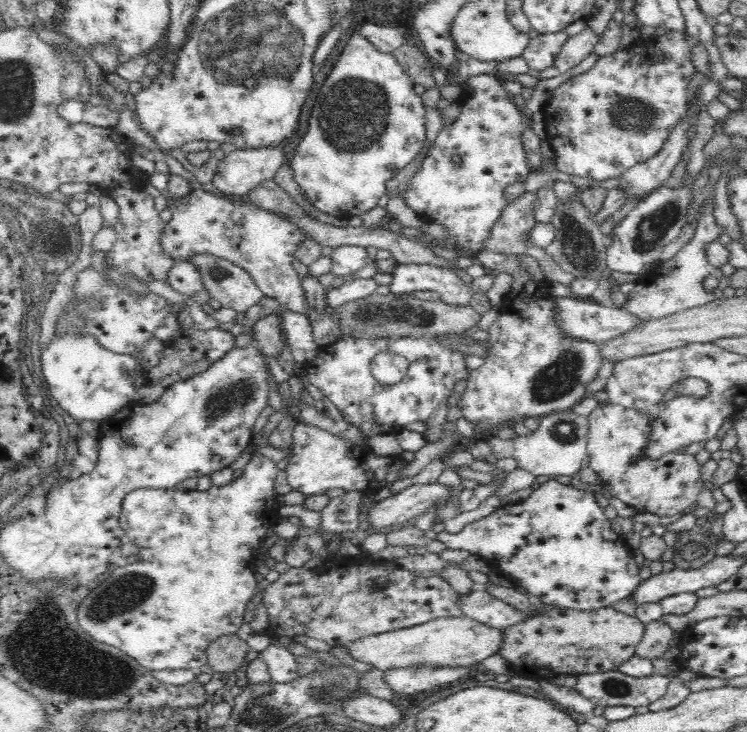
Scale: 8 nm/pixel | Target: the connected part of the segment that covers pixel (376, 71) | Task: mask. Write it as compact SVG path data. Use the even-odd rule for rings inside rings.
M355 27L355 31L350 36L347 44L342 50L337 62L332 66L330 74L325 79L319 95L316 97L316 103L309 119L310 126L304 138L302 138L298 148L294 152L292 159L289 160L290 168L294 174L294 181L303 190L303 194L307 196L308 202L324 214L342 219L350 219L352 216L362 216L364 212L372 210L377 204L378 199L382 198L386 191L386 182L396 176L396 174L404 167L408 166L420 150L423 148L426 141L426 107L420 96L414 91L414 83L411 81L406 72L401 68L401 64L393 53L380 52L372 43L368 42L364 36L360 34L359 27Z

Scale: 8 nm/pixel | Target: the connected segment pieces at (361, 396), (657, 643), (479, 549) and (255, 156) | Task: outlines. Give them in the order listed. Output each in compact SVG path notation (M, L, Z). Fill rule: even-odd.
M342 335L336 342L315 347L312 360L305 361L306 377L340 409L343 420L358 427L362 434L369 438L379 434L396 435L402 432L402 428L412 422L426 422L435 411L438 404L448 399L454 393L454 388L460 380L467 380L470 369L466 366L466 355L458 349L450 349L442 345L434 336L402 337L399 339L386 338L355 338L350 335ZM390 351L394 354L406 357L409 367L406 376L393 384L378 382L371 371L371 364L376 354Z
M656 620L646 625L642 641L638 644L635 656L650 658L652 661L662 659L671 641L674 639L674 630L664 621Z
M548 478L541 480L541 485L536 490L531 490L530 496L516 502L516 504L504 504L492 512L490 515L482 517L479 520L466 524L462 531L451 534L438 528L437 539L444 542L447 548L458 550L468 550L470 554L479 555L487 564L489 570L498 574L504 574L510 578L510 582L516 586L523 586L528 593L538 597L546 606L573 609L576 611L588 611L598 608L612 607L615 603L622 599L628 599L634 593L636 588L639 588L642 578L640 577L640 567L633 555L633 549L625 544L623 535L614 532L611 529L611 520L604 515L604 508L596 503L596 494L589 491L582 491L572 487L566 480Z
M287 142L264 148L236 149L226 153L212 183L224 194L246 197L260 184L274 180L284 164Z

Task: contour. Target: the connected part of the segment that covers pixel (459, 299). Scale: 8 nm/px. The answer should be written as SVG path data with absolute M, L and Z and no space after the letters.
M398 263L391 275L392 281L389 287L395 295L410 294L410 292L426 295L433 291L439 294L440 301L452 306L468 304L472 298L471 287L466 285L463 279L454 277L446 268L424 266L419 263Z

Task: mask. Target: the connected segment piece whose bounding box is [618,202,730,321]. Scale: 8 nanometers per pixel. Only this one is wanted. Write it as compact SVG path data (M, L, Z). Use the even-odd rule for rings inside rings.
M705 202L699 217L694 237L685 244L682 249L670 260L657 264L649 277L643 276L635 282L635 287L626 296L626 302L620 309L624 309L640 319L661 319L671 314L699 307L703 304L722 299L722 291L730 284L730 279L721 274L721 269L714 267L707 258L706 248L720 238L724 233L724 227L716 223L714 219L714 203ZM714 275L718 280L718 286L710 293L704 290L702 282L707 276Z

